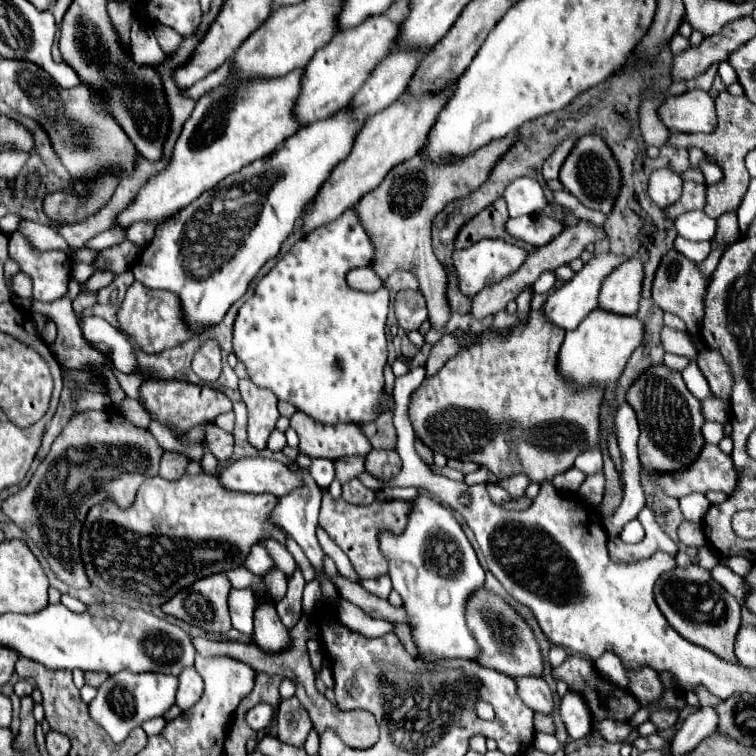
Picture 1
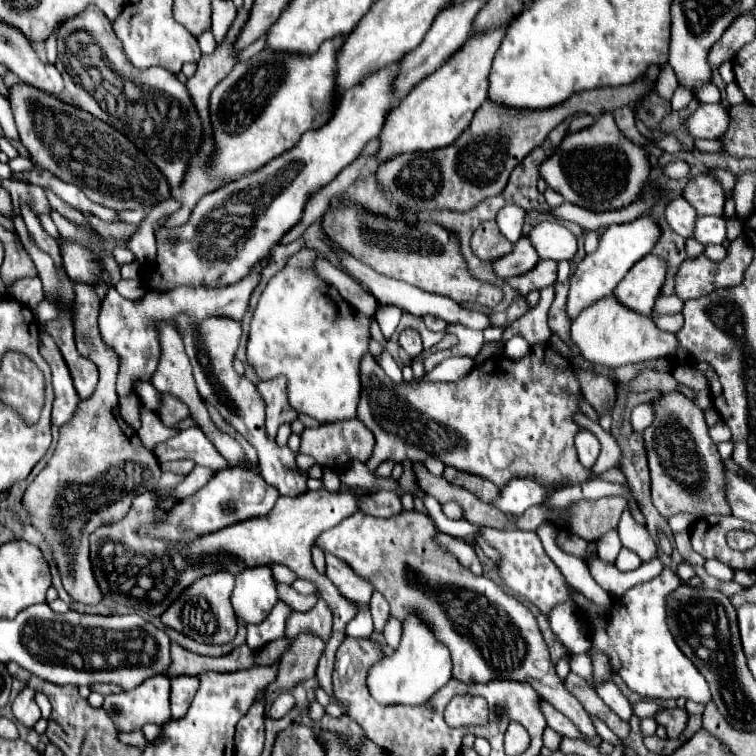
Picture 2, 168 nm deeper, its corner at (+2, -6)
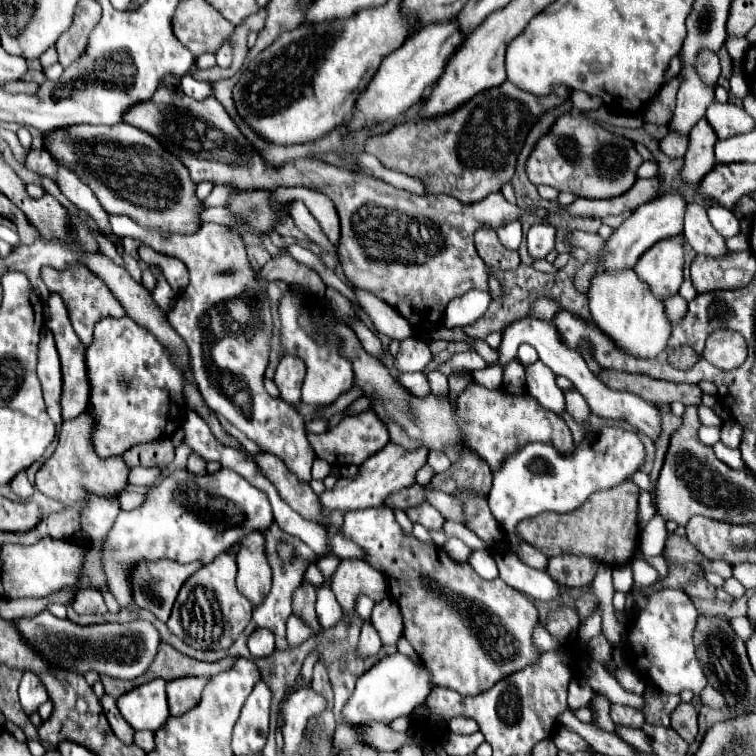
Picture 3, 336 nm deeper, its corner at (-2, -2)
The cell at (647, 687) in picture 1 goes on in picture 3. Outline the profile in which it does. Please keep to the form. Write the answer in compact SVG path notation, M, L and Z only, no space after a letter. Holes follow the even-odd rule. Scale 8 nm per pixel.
M679 704L671 714L671 728L685 740L693 742L697 734L697 712L691 704Z

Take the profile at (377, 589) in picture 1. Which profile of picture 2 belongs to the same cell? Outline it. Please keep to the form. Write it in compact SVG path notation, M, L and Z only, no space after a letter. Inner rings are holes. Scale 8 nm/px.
M373 592L369 608L371 608L371 614L373 614L375 632L383 632L383 628L387 624L387 618L389 618L389 604L385 602L385 598L379 592Z

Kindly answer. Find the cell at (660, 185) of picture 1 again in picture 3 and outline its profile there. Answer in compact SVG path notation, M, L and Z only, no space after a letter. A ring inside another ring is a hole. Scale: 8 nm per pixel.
M689 204L685 208L685 226L683 236L693 246L697 254L707 256L723 256L727 252L725 240L717 234L707 218L707 210L701 204Z

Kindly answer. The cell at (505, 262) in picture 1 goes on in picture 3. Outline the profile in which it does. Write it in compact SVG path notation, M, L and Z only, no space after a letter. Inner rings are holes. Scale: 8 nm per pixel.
M547 222L531 226L531 230L527 232L529 256L533 260L543 260L555 248L555 234L557 230Z

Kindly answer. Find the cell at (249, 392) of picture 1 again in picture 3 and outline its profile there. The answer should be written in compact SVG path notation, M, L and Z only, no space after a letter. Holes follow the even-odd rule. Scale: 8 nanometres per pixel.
M285 356L275 370L273 380L279 388L279 398L293 408L297 408L297 404L301 402L303 376L305 376L305 364L299 358Z

